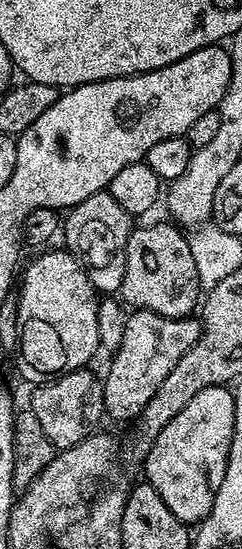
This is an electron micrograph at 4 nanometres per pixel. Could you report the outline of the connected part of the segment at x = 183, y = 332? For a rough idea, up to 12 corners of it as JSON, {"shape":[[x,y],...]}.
{"shape":[[134,310],[103,375],[105,415],[136,420],[200,318]]}

